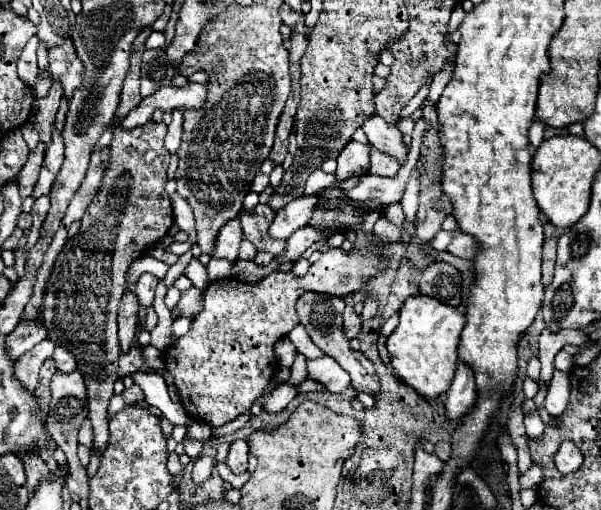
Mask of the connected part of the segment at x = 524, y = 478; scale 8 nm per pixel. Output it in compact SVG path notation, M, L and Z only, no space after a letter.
M532 464L532 468L526 474L520 476L520 488L532 488L532 490L536 490L540 480L542 480L542 470L540 470L538 464Z

